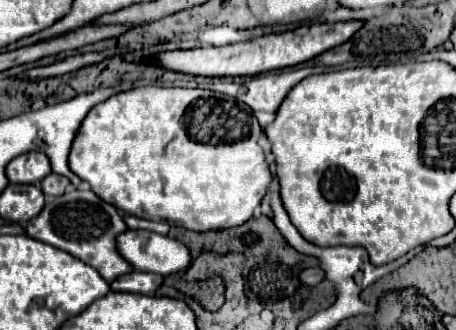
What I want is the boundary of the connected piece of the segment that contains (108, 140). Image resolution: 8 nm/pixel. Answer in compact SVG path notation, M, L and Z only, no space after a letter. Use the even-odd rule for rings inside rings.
M136 87L130 91L122 91L118 95L112 95L112 99L106 99L102 103L98 103L96 107L92 107L92 111L84 117L80 129L76 131L76 141L72 143L72 151L68 157L68 167L84 181L90 183L92 191L104 199L106 203L112 203L118 209L124 209L136 217L142 219L150 219L150 221L166 221L166 223L174 223L178 227L184 229L192 229L192 231L210 231L210 229L228 229L228 227L238 227L242 223L246 223L252 217L254 207L262 201L262 197L266 195L266 189L270 185L270 171L268 171L268 163L266 157L258 145L258 137L260 137L262 129L258 125L258 119L254 117L252 109L228 95L222 93L214 93L214 91L206 91L206 89L180 89L180 87Z

